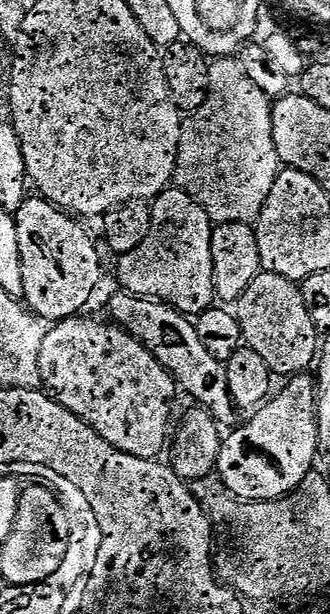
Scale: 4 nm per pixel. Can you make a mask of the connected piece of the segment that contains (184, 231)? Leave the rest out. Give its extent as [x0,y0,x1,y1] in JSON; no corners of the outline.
[117,187,215,315]

